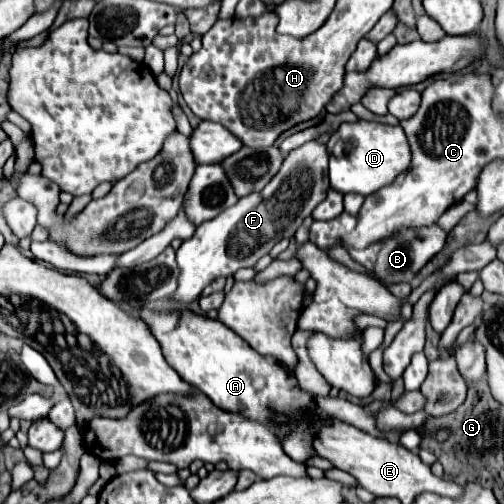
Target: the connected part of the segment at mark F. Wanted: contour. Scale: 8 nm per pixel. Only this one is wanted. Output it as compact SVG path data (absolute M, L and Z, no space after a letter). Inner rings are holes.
M309 141L293 149L283 159L279 173L265 185L263 191L239 199L219 217L201 223L197 231L189 239L185 239L183 245L177 249L177 263L181 275L179 287L171 297L189 303L197 299L213 279L233 275L241 267L253 267L263 255L273 249L277 241L293 237L295 231L301 227L303 219L309 217L315 205L327 197L327 165L327 147L317 141Z

